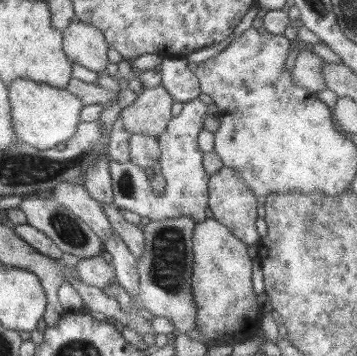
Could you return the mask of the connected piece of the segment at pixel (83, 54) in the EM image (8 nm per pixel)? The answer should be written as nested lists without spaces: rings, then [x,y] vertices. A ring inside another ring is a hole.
[[[75,18],[62,35],[63,50],[72,63],[77,62],[96,73],[106,70],[107,64],[110,63],[110,46],[101,30]]]

